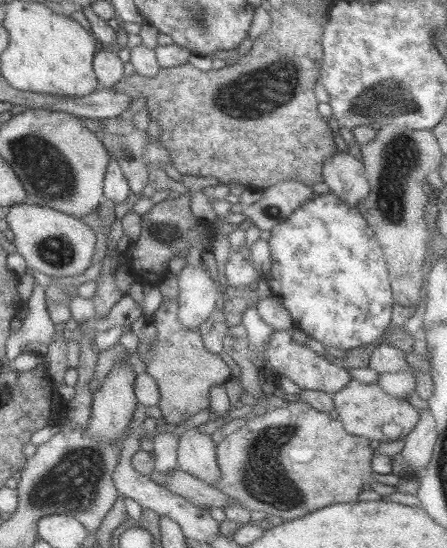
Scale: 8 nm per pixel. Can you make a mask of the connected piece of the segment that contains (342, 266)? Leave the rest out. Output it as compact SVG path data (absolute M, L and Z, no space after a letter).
M332 193L316 194L298 206L286 220L274 226L270 233L268 243L272 270L261 277L270 284L271 296L288 309L295 327L320 341L326 348L348 350L377 342L389 328L395 300L384 252L372 226L357 206L350 206Z

